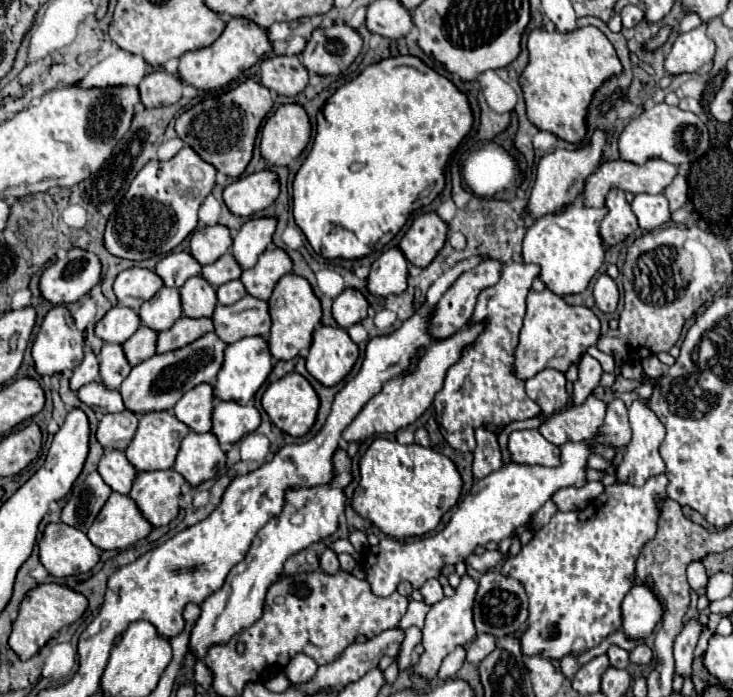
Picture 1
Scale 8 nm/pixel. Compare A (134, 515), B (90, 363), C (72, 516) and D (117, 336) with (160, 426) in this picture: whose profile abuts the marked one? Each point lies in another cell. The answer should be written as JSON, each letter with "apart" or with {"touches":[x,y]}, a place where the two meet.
{"A":"apart","B":"apart","C":"apart","D":"apart"}

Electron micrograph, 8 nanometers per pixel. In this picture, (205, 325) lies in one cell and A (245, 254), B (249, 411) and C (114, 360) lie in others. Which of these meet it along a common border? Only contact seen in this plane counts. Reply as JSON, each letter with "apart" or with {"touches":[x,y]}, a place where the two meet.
{"A":"apart","B":"apart","C":"apart"}

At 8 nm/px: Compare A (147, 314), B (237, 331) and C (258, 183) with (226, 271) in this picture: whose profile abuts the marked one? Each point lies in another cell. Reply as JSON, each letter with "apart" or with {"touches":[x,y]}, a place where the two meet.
{"A":"apart","B":"apart","C":"apart"}

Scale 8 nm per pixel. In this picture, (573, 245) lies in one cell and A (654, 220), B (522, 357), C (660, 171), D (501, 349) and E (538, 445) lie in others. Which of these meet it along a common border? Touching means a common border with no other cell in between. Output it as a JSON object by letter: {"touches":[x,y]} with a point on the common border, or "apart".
{"A":"apart","B":{"touches":[553,292]},"C":{"touches":[593,206]},"D":{"touches":[534,263]},"E":"apart"}

